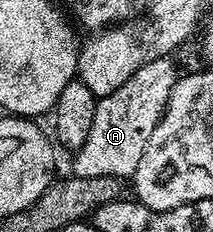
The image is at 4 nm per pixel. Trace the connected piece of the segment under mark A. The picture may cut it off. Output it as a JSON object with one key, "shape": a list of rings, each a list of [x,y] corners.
{"shape":[[[170,55],[151,56],[135,71],[132,79],[124,83],[124,87],[116,87],[116,91],[107,97],[98,98],[88,139],[84,139],[82,148],[73,154],[73,176],[133,178],[136,167],[140,167],[140,155],[144,155],[148,139],[152,139],[152,131],[156,131],[156,123],[160,123],[172,95],[172,87],[180,76],[174,59]]]}

